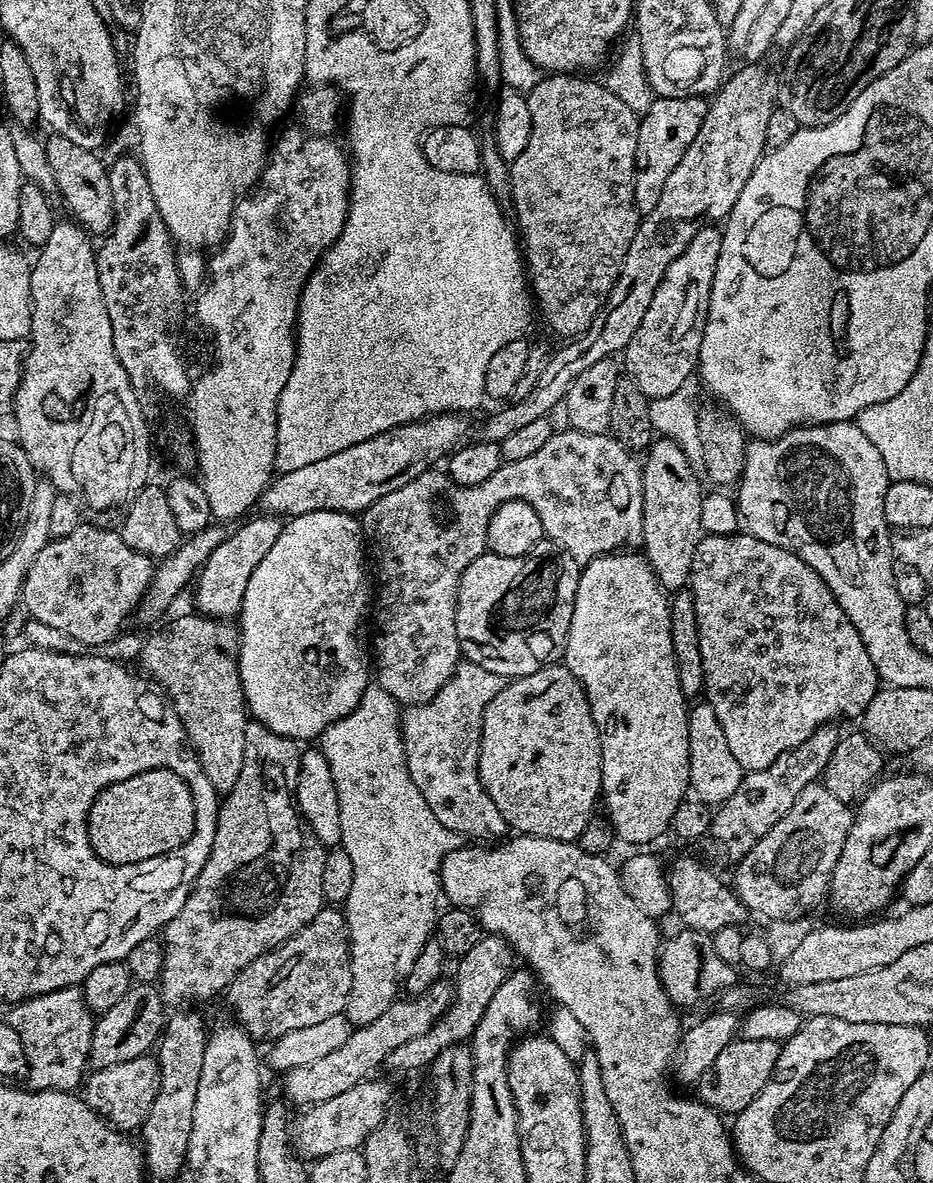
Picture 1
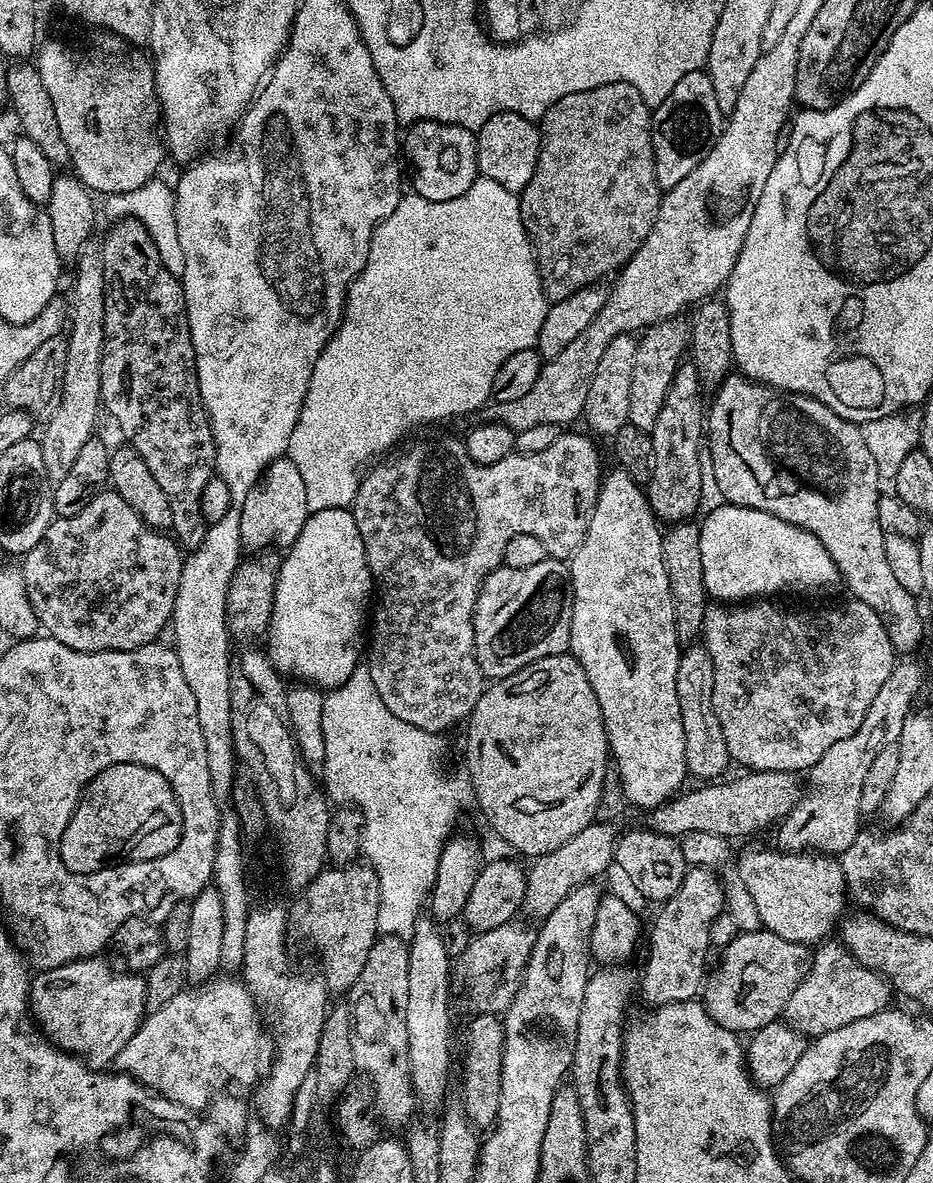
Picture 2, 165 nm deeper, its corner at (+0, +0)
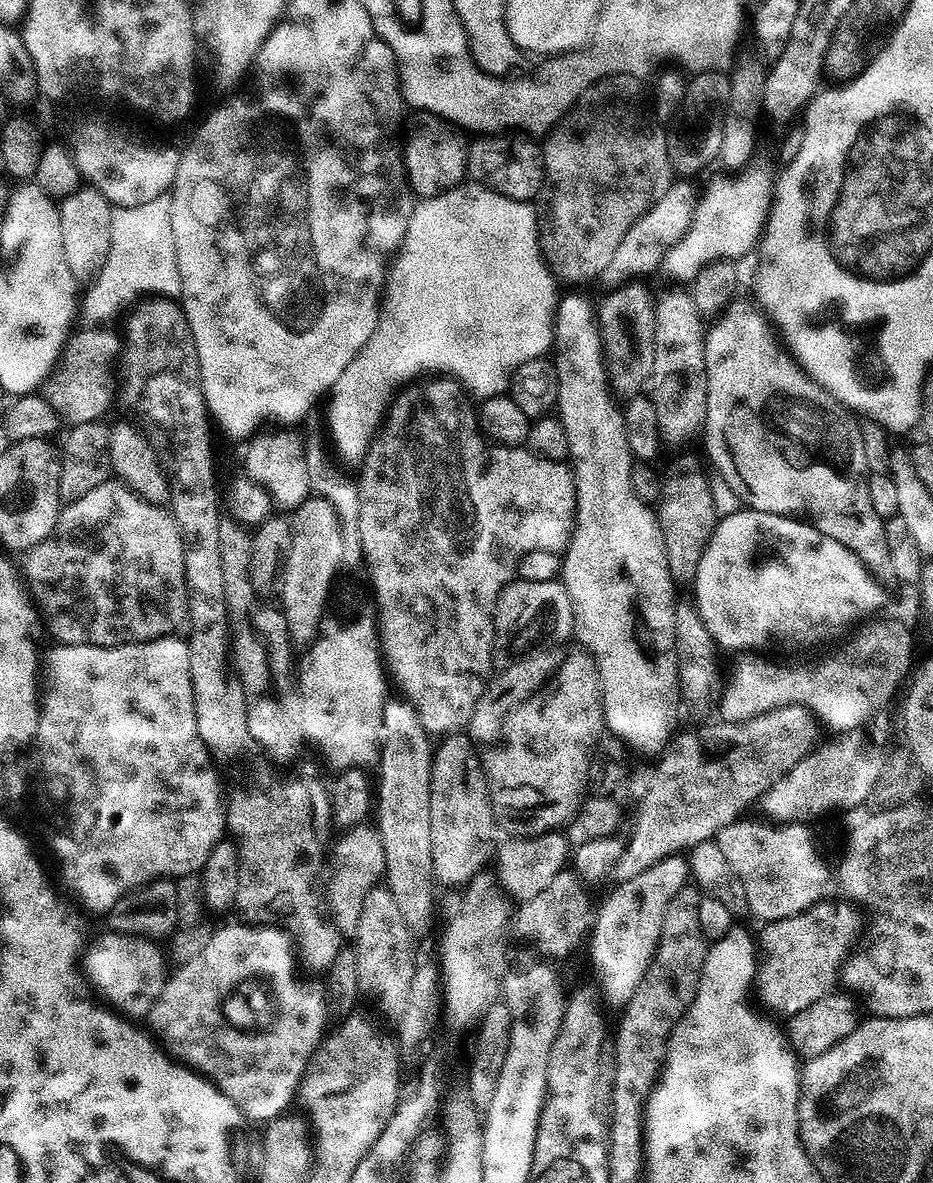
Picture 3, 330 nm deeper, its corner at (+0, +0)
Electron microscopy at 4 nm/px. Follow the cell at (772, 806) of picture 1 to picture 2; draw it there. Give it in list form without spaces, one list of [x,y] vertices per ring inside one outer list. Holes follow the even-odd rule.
[[[685,875],[682,886],[669,900],[659,905],[656,929],[652,932],[652,949],[644,968],[644,1000],[651,1006],[672,1004],[676,1000],[691,1000],[701,991],[706,980],[704,959],[710,948],[710,926],[726,908],[726,888],[716,880],[699,880]]]

